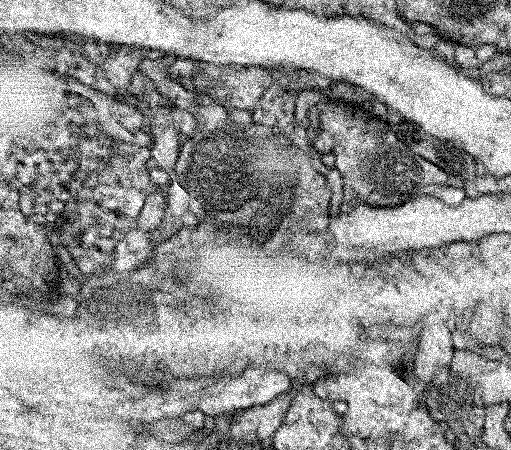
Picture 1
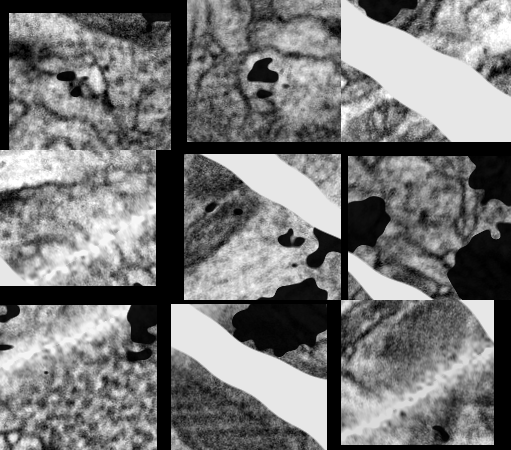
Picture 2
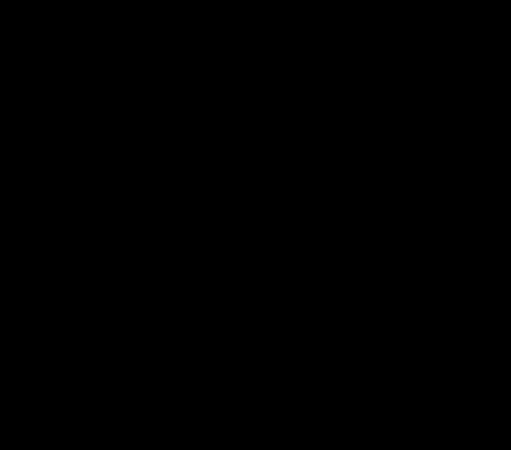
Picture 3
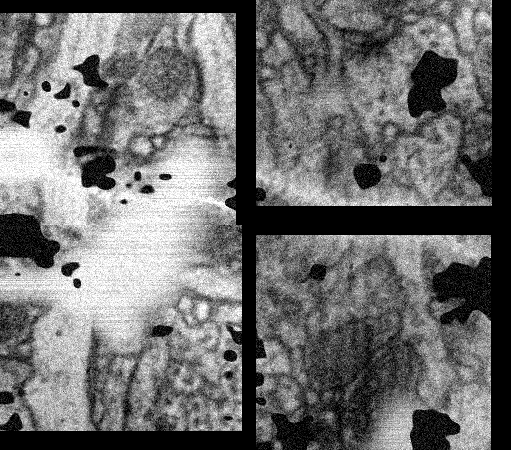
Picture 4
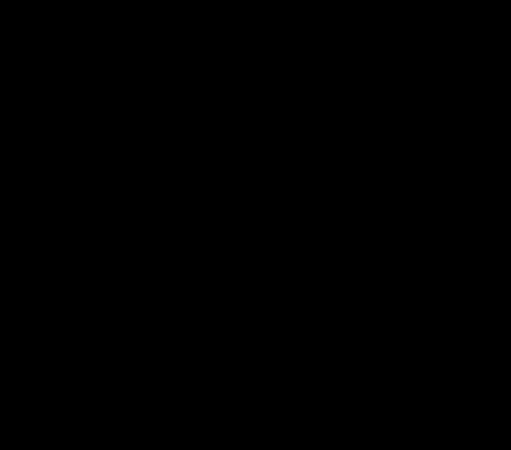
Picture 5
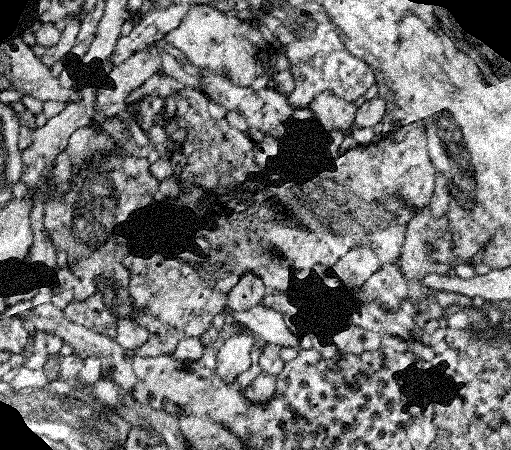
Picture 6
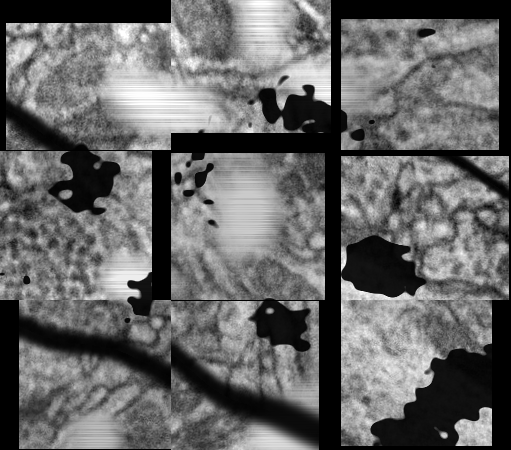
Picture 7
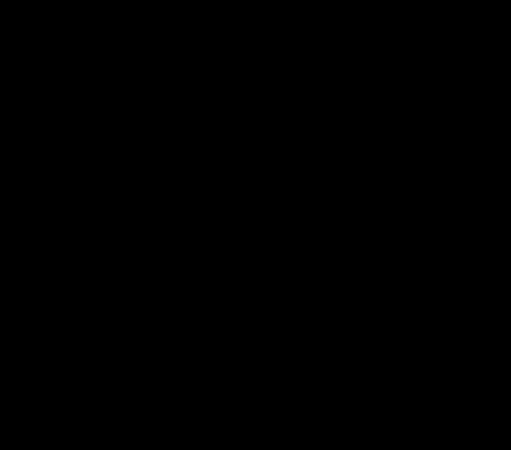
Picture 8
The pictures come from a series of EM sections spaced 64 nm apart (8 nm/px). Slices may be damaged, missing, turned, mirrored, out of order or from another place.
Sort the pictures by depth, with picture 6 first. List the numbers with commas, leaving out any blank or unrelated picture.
6, 7, 2, 1, 4

